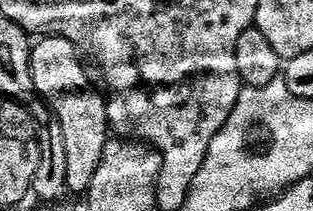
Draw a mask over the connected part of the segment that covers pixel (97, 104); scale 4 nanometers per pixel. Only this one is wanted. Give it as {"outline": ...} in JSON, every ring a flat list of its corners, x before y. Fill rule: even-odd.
{"outline":[[46,35,32,43,30,53,30,77,34,77,34,89,37,96,55,115,58,125,62,125,62,142,66,148,66,188,69,192,87,192,90,177,94,177,94,169,98,169,98,161,102,161,102,149,108,144,110,128,106,117,105,96,92,88,84,67,80,64,81,52,76,44,71,43,64,35]]}

